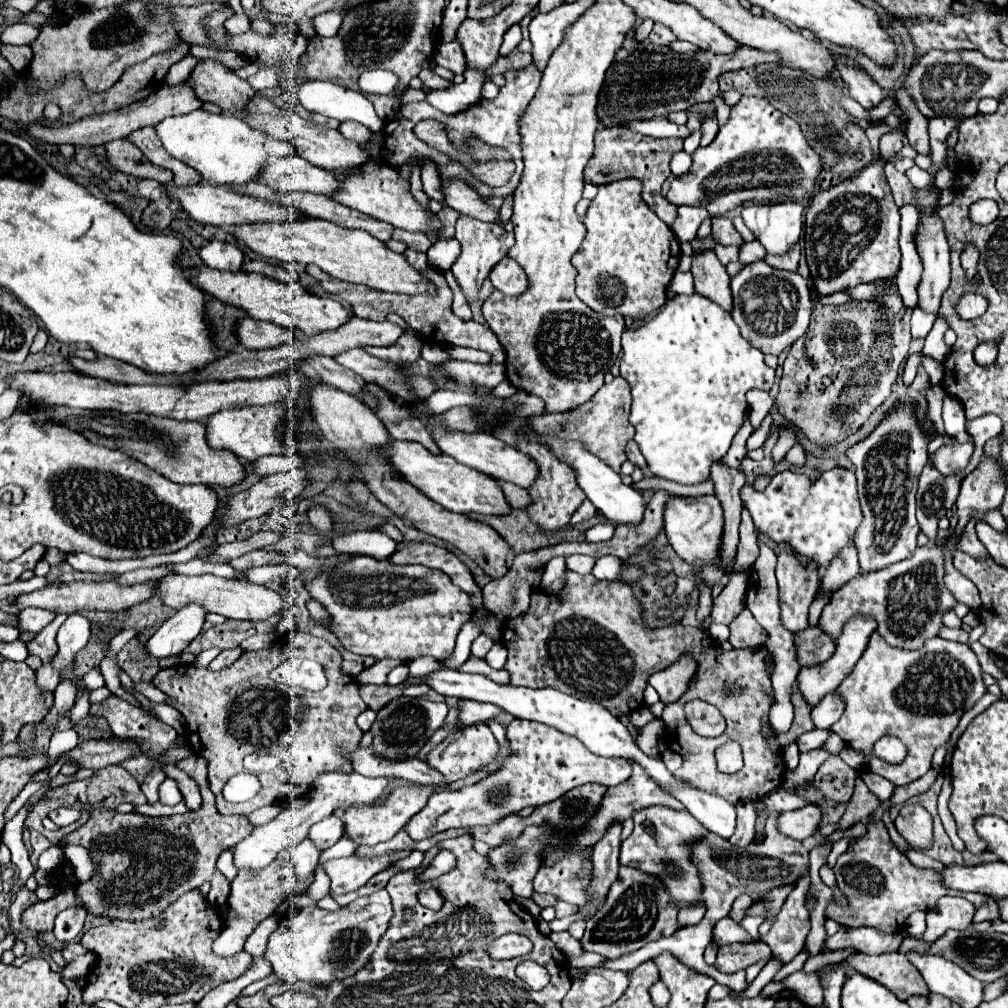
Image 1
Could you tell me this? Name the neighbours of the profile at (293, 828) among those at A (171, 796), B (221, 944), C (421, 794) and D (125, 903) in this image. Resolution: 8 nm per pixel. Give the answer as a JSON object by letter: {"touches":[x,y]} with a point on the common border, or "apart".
{"A":"apart","B":{"touches":[264,867]},"C":{"touches":[355,806]},"D":{"touches":[245,836]}}

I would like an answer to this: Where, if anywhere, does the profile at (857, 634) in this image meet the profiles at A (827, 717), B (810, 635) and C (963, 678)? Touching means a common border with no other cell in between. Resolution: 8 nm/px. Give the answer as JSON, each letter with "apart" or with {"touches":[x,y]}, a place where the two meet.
{"A":{"touches":[823,697]},"B":{"touches":[823,662]},"C":{"touches":[856,661]}}

